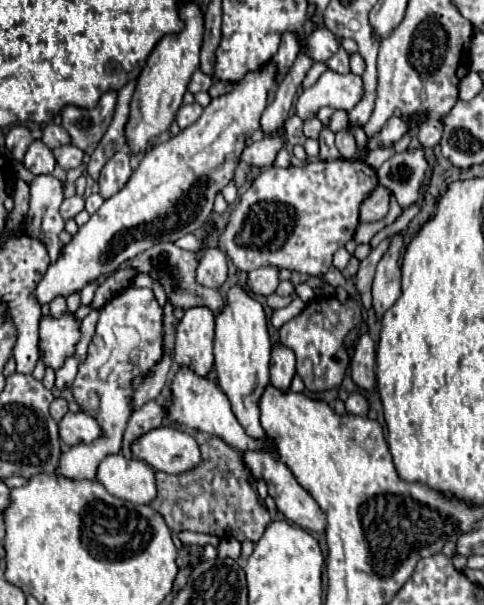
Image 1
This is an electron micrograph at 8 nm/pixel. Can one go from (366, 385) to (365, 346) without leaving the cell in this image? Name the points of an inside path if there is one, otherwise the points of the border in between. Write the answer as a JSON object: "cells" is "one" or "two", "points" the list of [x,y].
{"cells":"one","points":[[368,381]]}

